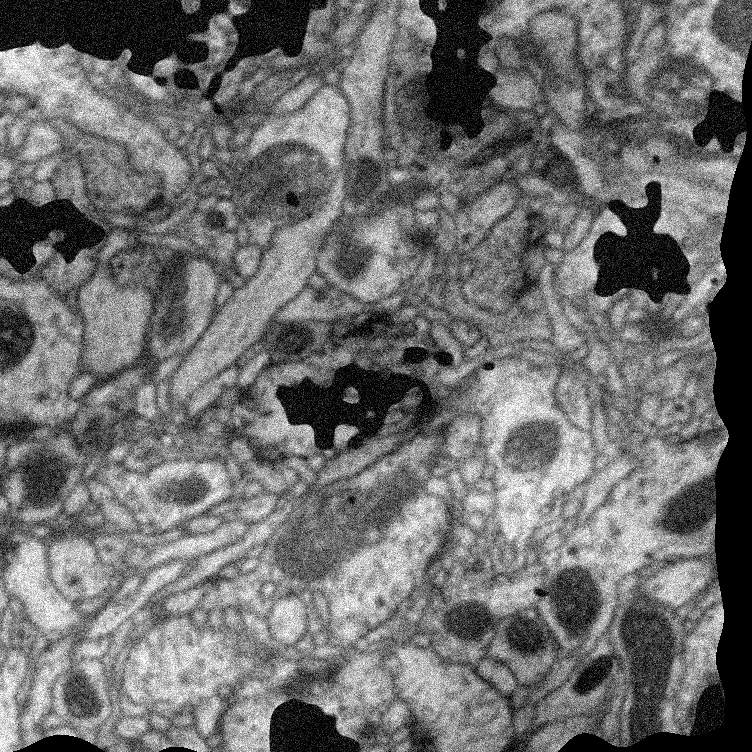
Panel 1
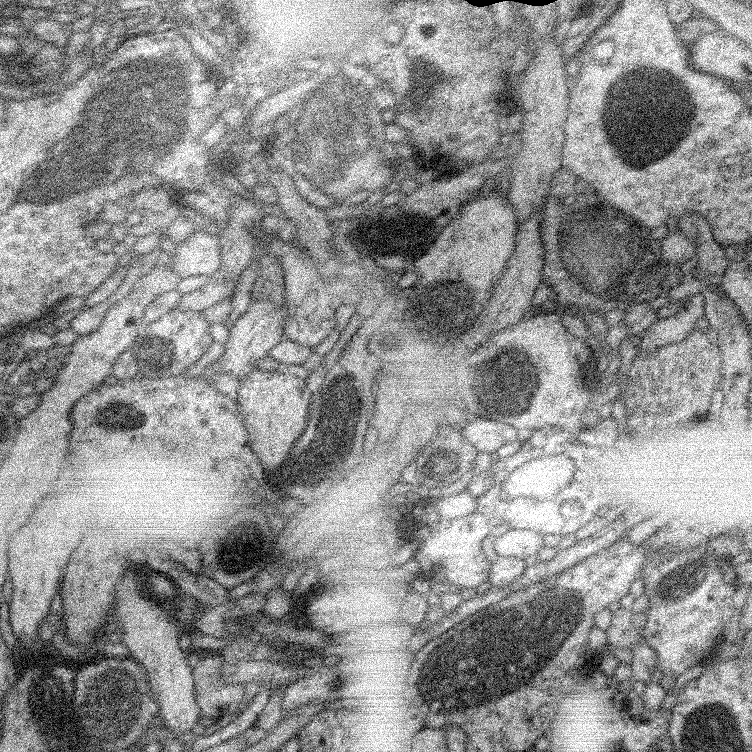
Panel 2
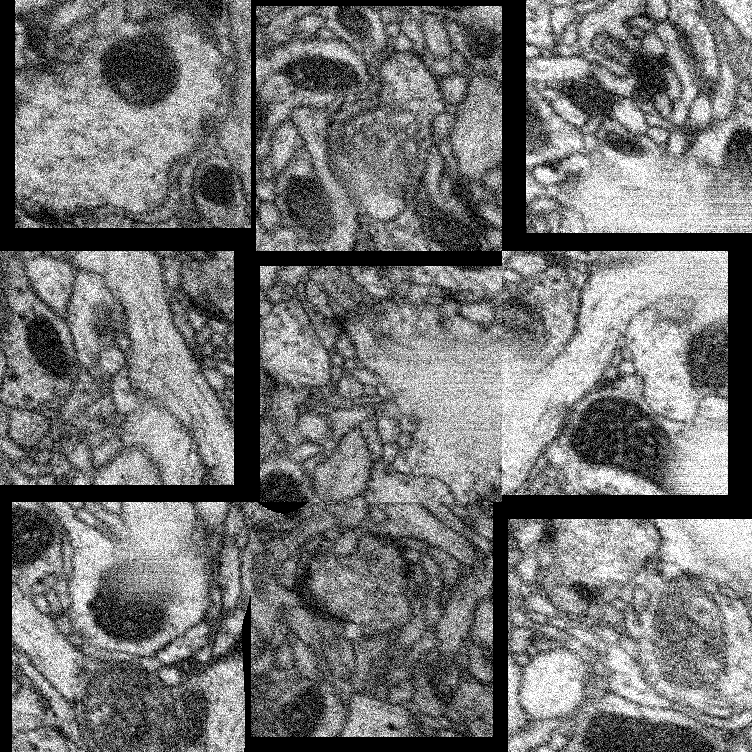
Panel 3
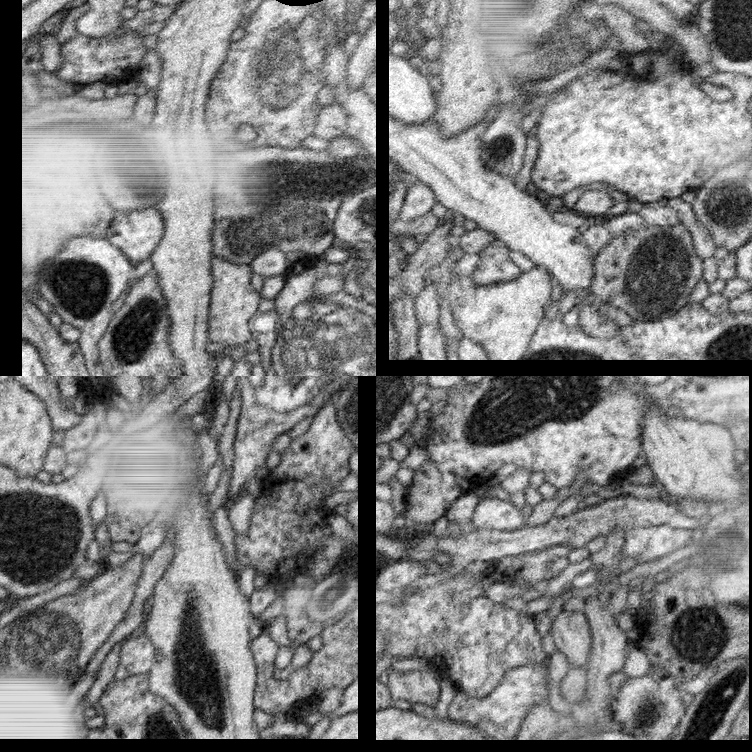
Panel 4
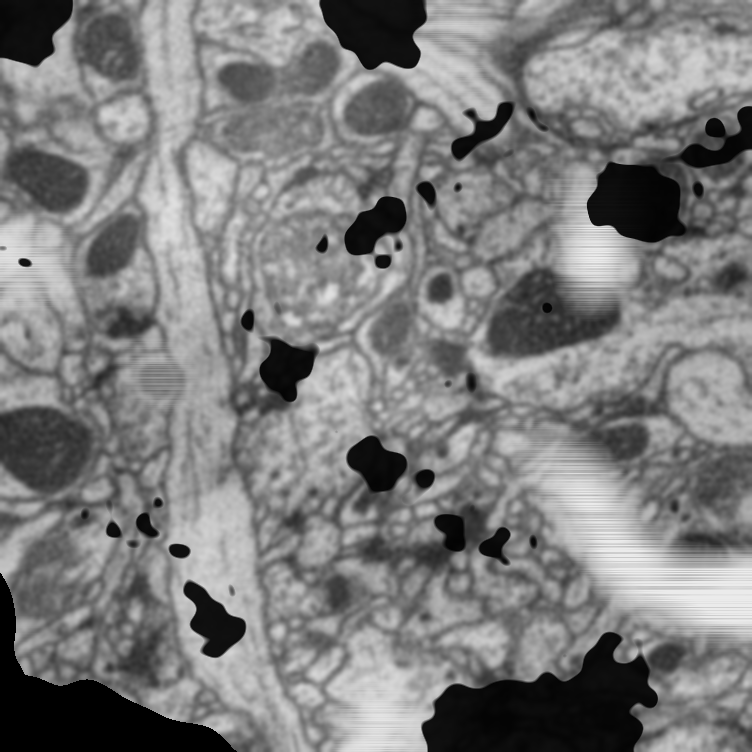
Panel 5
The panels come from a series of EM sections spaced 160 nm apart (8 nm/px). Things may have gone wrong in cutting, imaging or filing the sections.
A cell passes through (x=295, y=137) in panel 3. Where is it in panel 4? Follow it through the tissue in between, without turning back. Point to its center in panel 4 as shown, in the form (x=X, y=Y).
(x=433, y=353)

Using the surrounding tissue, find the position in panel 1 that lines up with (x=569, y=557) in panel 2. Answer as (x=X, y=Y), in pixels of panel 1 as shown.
(x=419, y=424)

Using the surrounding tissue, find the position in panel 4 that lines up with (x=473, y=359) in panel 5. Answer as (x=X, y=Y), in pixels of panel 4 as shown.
(x=468, y=438)

